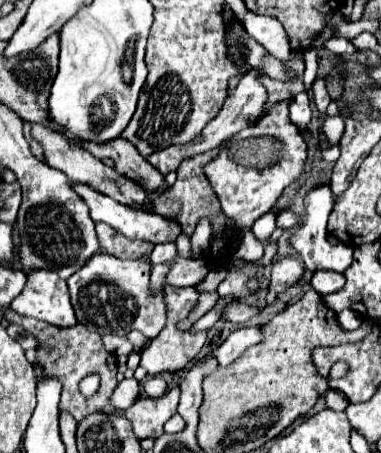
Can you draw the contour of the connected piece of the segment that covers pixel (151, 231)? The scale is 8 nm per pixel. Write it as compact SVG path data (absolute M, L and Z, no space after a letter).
M70 183L72 191L82 197L90 209L90 217L94 223L104 221L122 235L130 239L148 239L154 243L174 243L180 235L180 225L170 225L162 215L150 213L130 213L130 209L122 209L122 205L110 201L110 197L98 193L90 185Z

